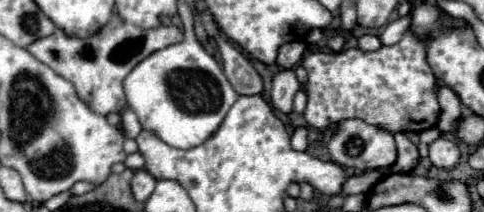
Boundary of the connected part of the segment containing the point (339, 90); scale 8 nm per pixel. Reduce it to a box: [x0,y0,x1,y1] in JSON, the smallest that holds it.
[303,28,439,134]

